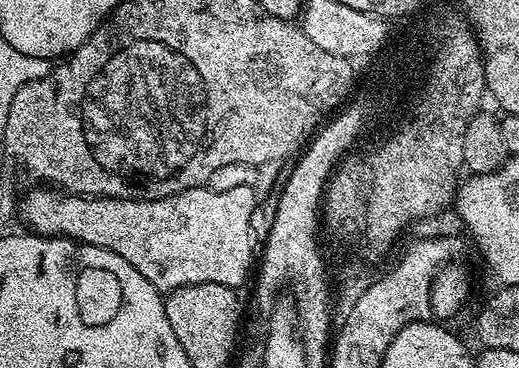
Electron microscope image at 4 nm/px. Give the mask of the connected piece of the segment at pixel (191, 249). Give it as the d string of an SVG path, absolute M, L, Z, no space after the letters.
M208 186L188 188L185 192L158 200L74 196L64 190L49 193L48 187L37 187L41 188L27 193L19 200L19 216L21 212L22 218L33 227L30 229L36 235L75 240L111 250L119 254L119 258L131 262L131 266L135 266L135 270L139 270L139 274L143 274L143 278L147 278L147 282L151 282L151 286L155 286L162 294L199 282L219 282L228 288L237 288L244 282L249 267L254 267L255 239L251 230L251 214L258 204L259 196L248 186L235 186L235 190L222 192L214 192Z

